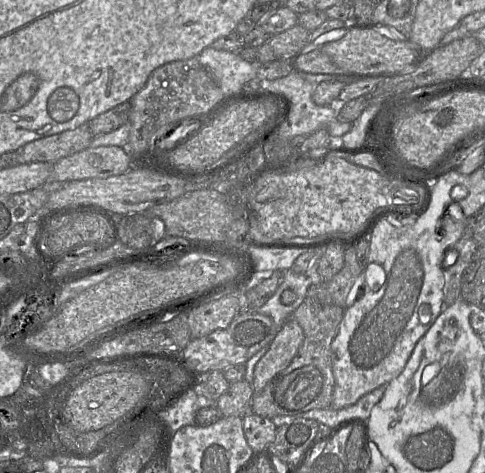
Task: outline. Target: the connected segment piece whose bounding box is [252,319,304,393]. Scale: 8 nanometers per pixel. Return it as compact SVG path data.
M289 319L269 345L269 350L254 369L253 392L263 388L293 360L304 341L304 331L299 323Z

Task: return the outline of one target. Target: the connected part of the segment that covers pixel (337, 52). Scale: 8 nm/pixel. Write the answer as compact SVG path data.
M353 27L339 40L320 47L343 70L343 75L369 74L379 71L405 73L413 61L414 52L404 42L395 41L373 28Z

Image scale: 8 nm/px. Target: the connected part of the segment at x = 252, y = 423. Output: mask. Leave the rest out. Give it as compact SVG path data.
M249 412L243 417L243 429L253 456L268 454L268 446L273 442L276 435L276 426L272 419Z

